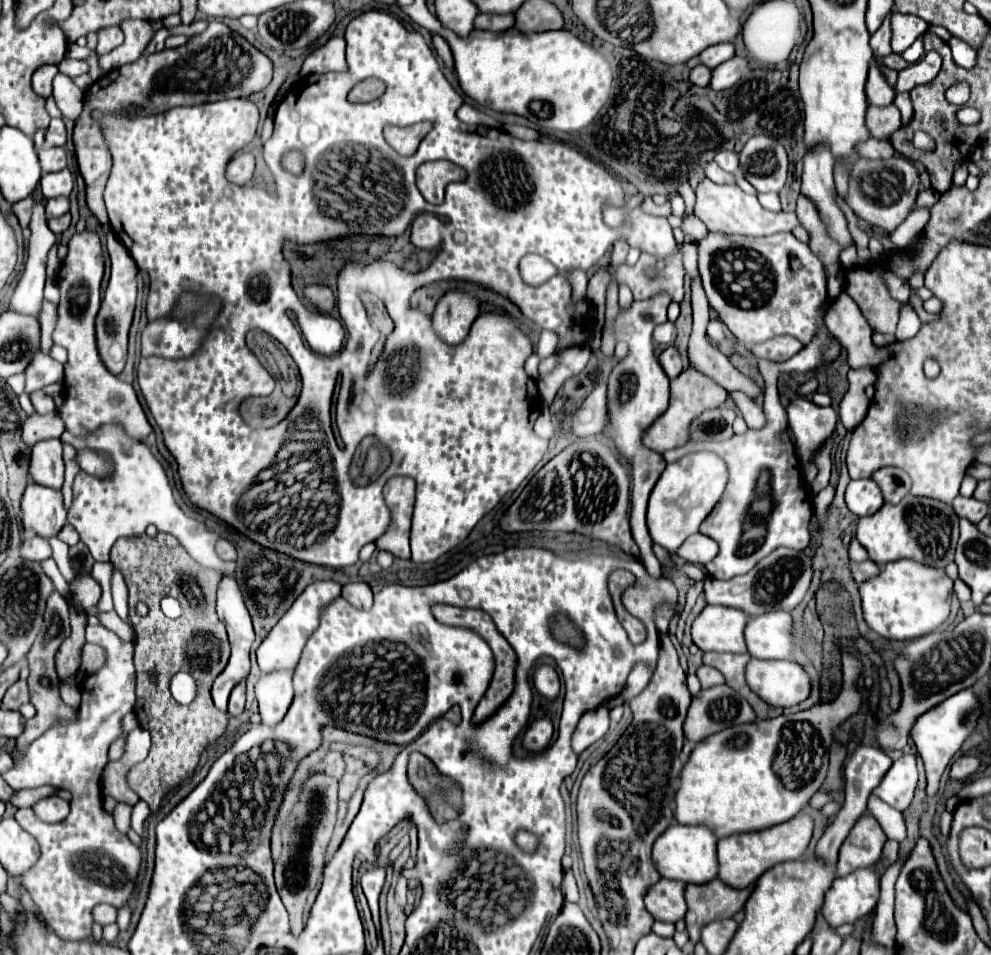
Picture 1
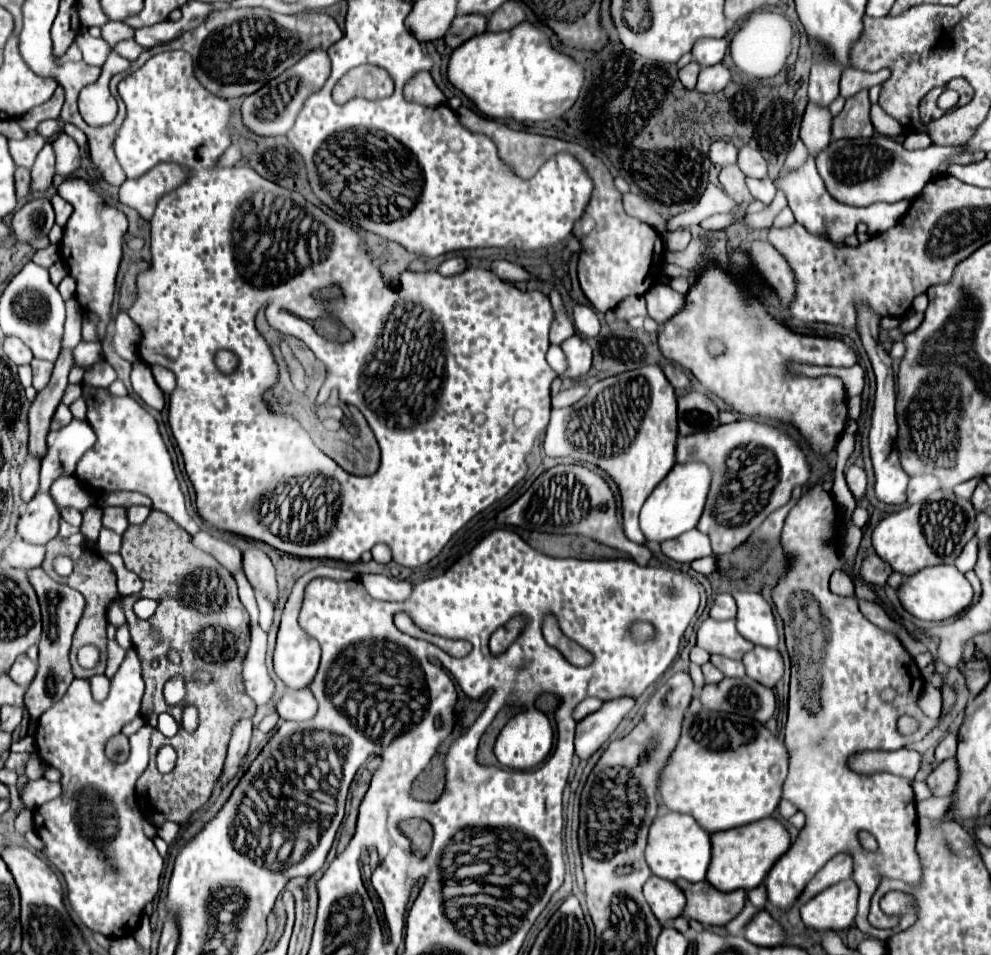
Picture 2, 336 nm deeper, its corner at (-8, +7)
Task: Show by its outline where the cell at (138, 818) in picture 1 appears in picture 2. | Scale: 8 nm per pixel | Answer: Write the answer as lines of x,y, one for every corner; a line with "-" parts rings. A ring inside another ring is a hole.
164,822
164,824
158,828
158,836
160,836
166,844
170,844
170,842
176,838
178,830
180,830
178,824
174,824
174,822

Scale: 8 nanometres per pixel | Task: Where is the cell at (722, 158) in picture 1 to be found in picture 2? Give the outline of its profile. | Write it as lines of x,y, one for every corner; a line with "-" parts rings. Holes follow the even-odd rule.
716,140
710,144
710,152
708,152
712,164
718,164
718,166
730,166
730,164
736,164
736,156
738,156
738,148
730,142
724,142
724,140

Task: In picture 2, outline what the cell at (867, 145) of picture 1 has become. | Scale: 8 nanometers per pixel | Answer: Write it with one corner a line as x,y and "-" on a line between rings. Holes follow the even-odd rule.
860,90
846,100
842,112
832,120
832,138
868,138
872,134
868,92

